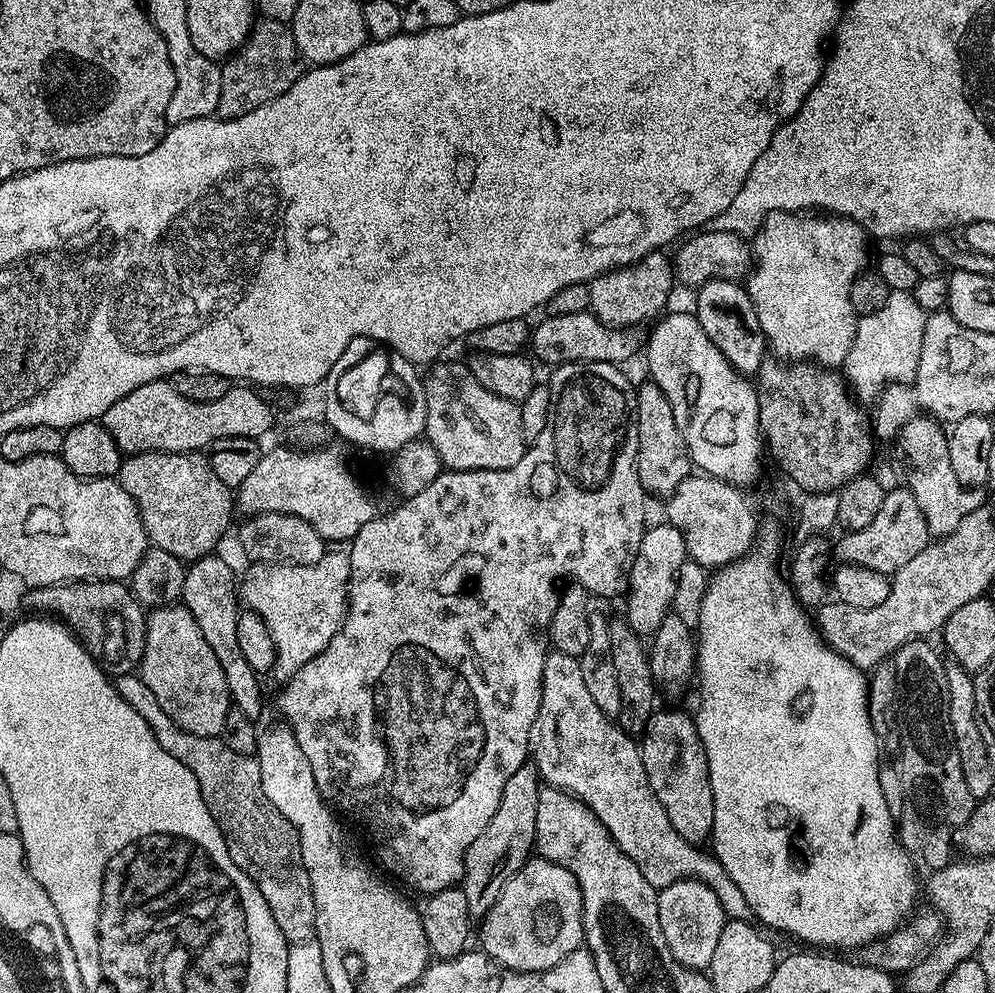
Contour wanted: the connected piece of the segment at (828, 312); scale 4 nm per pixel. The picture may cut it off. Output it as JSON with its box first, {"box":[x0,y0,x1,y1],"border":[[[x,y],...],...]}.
{"box":[746,212,870,366],"border":[[[771,212],[762,222],[762,226],[756,232],[750,247],[754,257],[752,271],[746,277],[746,287],[750,298],[754,302],[754,310],[758,314],[758,326],[762,330],[766,341],[766,348],[773,357],[784,362],[815,362],[820,366],[840,366],[848,357],[850,346],[854,342],[854,330],[856,329],[857,314],[850,306],[850,286],[854,278],[869,267],[868,243],[870,237],[862,226],[858,226],[845,216],[835,214],[801,214],[800,212]]]}

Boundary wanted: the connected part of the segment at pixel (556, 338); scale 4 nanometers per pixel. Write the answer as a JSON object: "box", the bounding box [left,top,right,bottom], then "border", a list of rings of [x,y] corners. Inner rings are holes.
{"box":[530,310,642,366],"border":[[[590,310],[578,314],[545,315],[540,325],[530,332],[530,348],[536,351],[537,361],[545,360],[548,366],[582,362],[606,362],[617,366],[623,365],[636,351],[641,351],[642,336],[635,327],[617,330],[607,328]]]}

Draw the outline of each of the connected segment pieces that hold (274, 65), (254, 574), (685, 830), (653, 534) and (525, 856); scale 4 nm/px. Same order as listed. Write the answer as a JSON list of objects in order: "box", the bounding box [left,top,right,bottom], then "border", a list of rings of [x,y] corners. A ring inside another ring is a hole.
[{"box":[215,19,306,120],"border":[[[257,19],[248,41],[223,61],[220,69],[222,94],[218,94],[215,115],[221,120],[242,118],[242,114],[250,114],[250,110],[258,110],[258,106],[266,106],[274,102],[274,98],[286,94],[305,71],[306,61],[298,50],[298,42],[294,42],[291,27],[282,22]]]},{"box":[242,551,350,682],"border":[[[325,551],[324,557],[310,566],[297,564],[258,564],[247,565],[244,576],[242,572],[242,600],[251,611],[258,613],[262,622],[270,630],[276,647],[276,664],[271,670],[273,677],[277,676],[280,682],[287,682],[302,666],[314,659],[326,646],[334,634],[338,634],[340,624],[348,613],[348,579],[350,578],[350,562],[348,552]]]},{"box":[638,711,714,846],"border":[[[653,711],[638,740],[642,766],[646,766],[650,790],[654,790],[658,802],[662,802],[670,826],[674,826],[686,842],[700,846],[711,837],[714,826],[714,794],[710,790],[706,750],[696,729],[696,721],[689,713],[687,716],[684,712],[660,711]]]},{"box":[624,522,686,636],"border":[[[661,522],[658,526],[651,525],[645,531],[642,544],[631,566],[628,590],[624,600],[626,602],[625,619],[641,636],[650,636],[656,632],[662,619],[671,611],[674,594],[677,592],[677,578],[686,560],[685,539],[672,524]]]},{"box":[462,762,542,918],"border":[[[525,762],[510,782],[506,782],[506,790],[502,790],[502,802],[498,802],[498,810],[494,810],[494,818],[474,838],[474,846],[464,856],[464,875],[462,887],[466,894],[468,912],[474,918],[482,918],[498,902],[498,894],[514,878],[514,874],[533,855],[538,826],[538,794],[542,787],[540,773],[536,765]]]}]

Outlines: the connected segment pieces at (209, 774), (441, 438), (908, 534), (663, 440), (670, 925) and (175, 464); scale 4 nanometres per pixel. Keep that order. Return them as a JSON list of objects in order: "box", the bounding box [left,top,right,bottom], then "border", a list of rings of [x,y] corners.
[{"box":[114,672,316,944],"border":[[[136,672],[115,677],[114,683],[118,694],[146,718],[146,726],[150,726],[154,738],[158,738],[158,746],[162,746],[166,754],[174,754],[174,758],[198,778],[198,790],[202,790],[202,798],[226,838],[230,858],[234,858],[239,868],[256,882],[258,890],[262,890],[262,898],[266,898],[266,906],[270,906],[284,939],[294,944],[313,939],[316,935],[314,890],[302,862],[298,830],[279,812],[278,806],[270,802],[266,790],[262,790],[262,770],[258,770],[256,757],[230,750],[220,736],[199,736],[182,730],[174,718],[162,710],[150,686],[146,686]]]},{"box":[423,359,526,472],"border":[[[441,359],[423,377],[426,394],[428,443],[434,446],[441,465],[453,472],[462,470],[506,470],[515,466],[526,451],[522,414],[517,401],[498,398],[469,370],[467,363]]]},{"box":[838,486,930,574],"border":[[[901,486],[885,491],[884,501],[878,509],[878,515],[870,526],[857,532],[841,535],[838,556],[845,564],[866,566],[870,570],[878,570],[885,574],[896,572],[914,554],[918,554],[930,542],[930,533],[926,526],[926,518],[922,514],[922,506],[918,506],[918,498],[914,498],[911,488]]]},{"box":[636,382,693,498],"border":[[[645,382],[636,388],[636,421],[638,422],[638,478],[649,497],[667,498],[693,471],[692,457],[674,422],[674,410],[670,410],[670,398],[662,394],[657,384]]]},{"box":[658,880,726,970],"border":[[[679,880],[658,892],[658,922],[662,922],[662,934],[666,934],[666,946],[670,946],[670,954],[682,962],[682,966],[706,970],[710,966],[710,958],[714,958],[714,950],[718,947],[718,937],[722,935],[726,923],[724,908],[718,902],[718,894],[710,890],[708,884],[701,880]]]},{"box":[118,452,234,562],"border":[[[137,452],[121,459],[118,479],[122,490],[134,498],[142,526],[149,541],[155,547],[174,554],[174,558],[191,562],[213,555],[220,544],[220,539],[228,532],[234,512],[234,492],[224,485],[222,478],[214,474],[212,461],[200,452]]]}]

